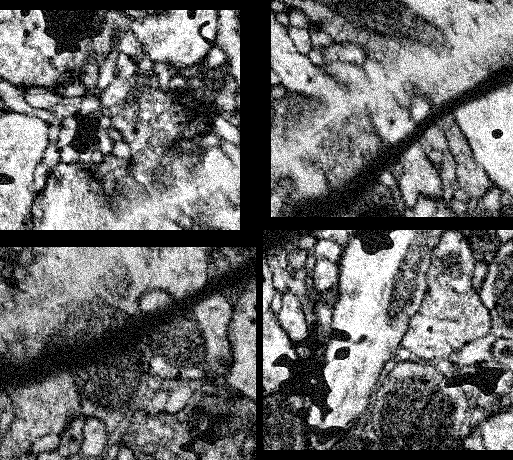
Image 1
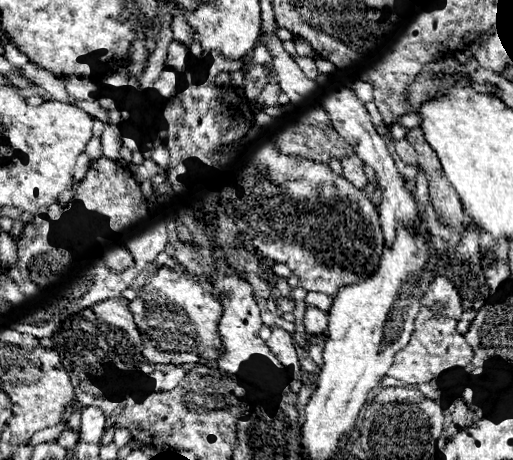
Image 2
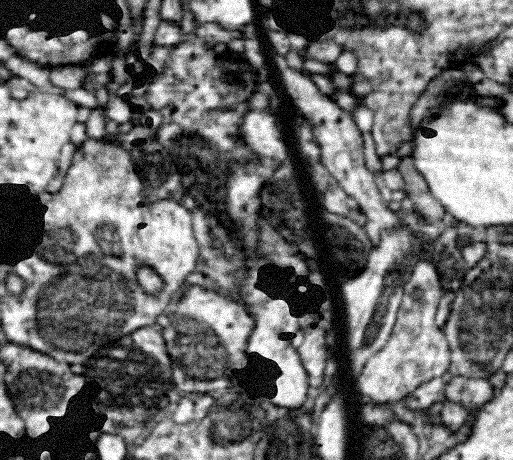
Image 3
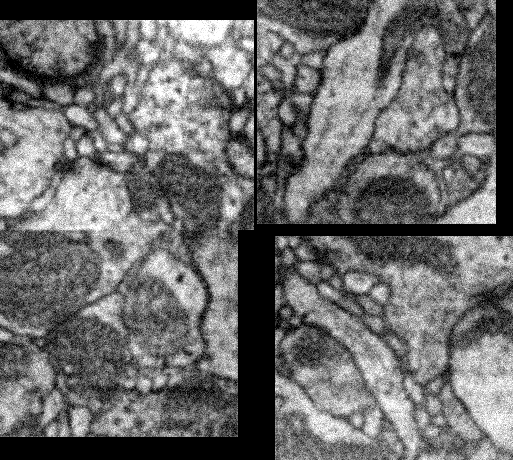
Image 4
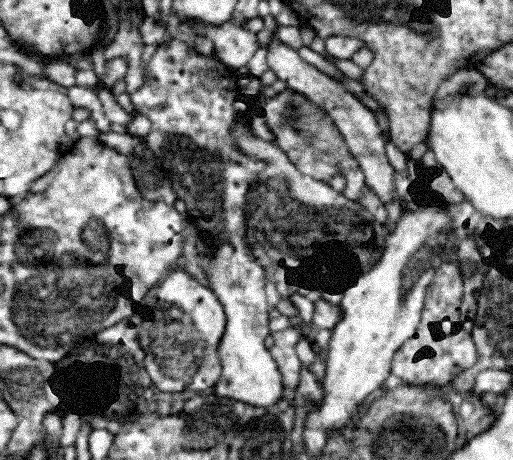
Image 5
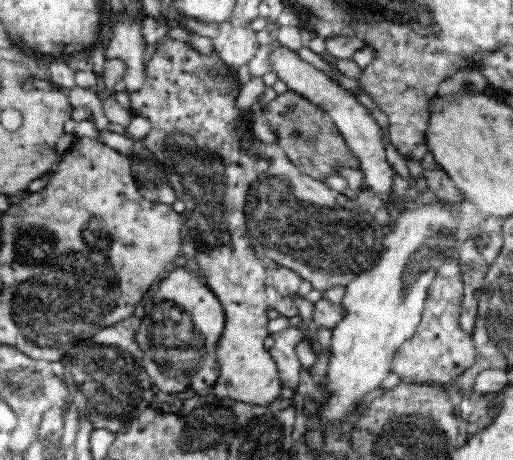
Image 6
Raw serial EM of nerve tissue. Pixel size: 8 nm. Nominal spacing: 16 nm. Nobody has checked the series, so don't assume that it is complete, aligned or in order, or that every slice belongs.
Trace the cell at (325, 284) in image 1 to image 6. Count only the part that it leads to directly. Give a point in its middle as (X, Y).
(328, 316)

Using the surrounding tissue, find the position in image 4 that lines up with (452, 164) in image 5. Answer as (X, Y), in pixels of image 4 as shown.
(470, 399)

